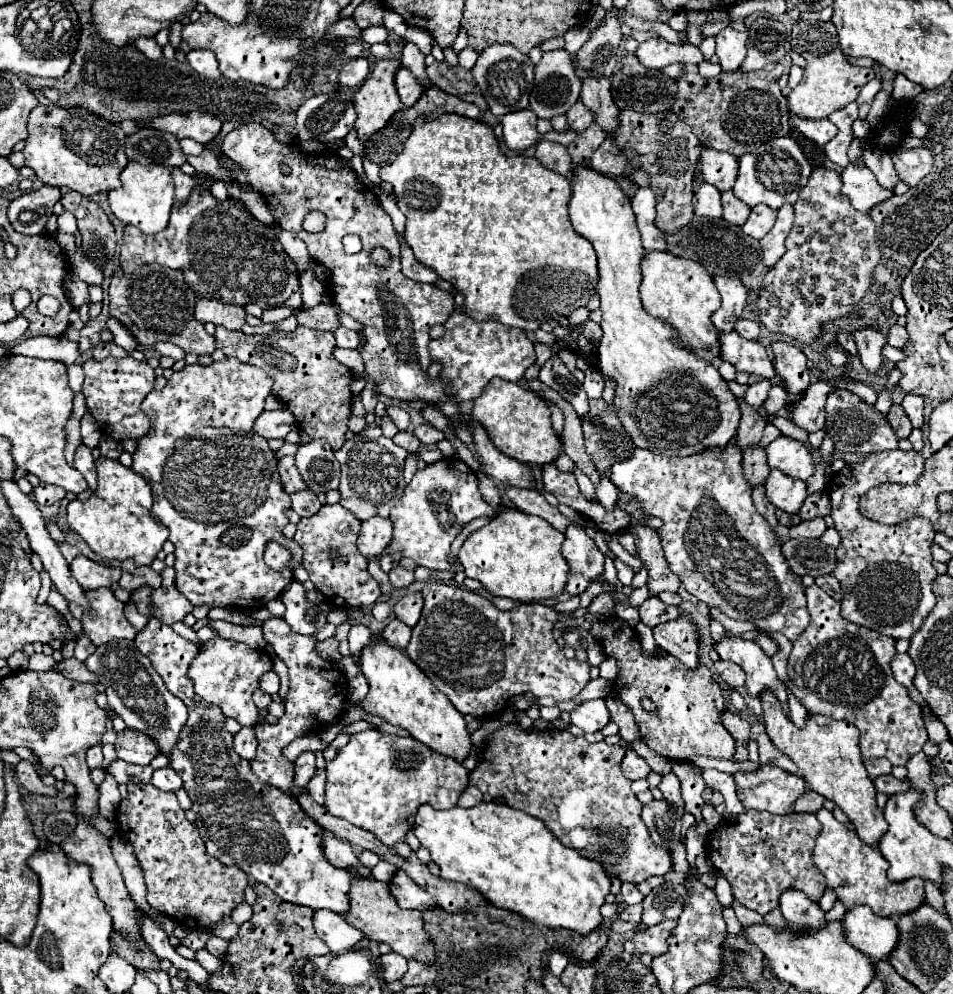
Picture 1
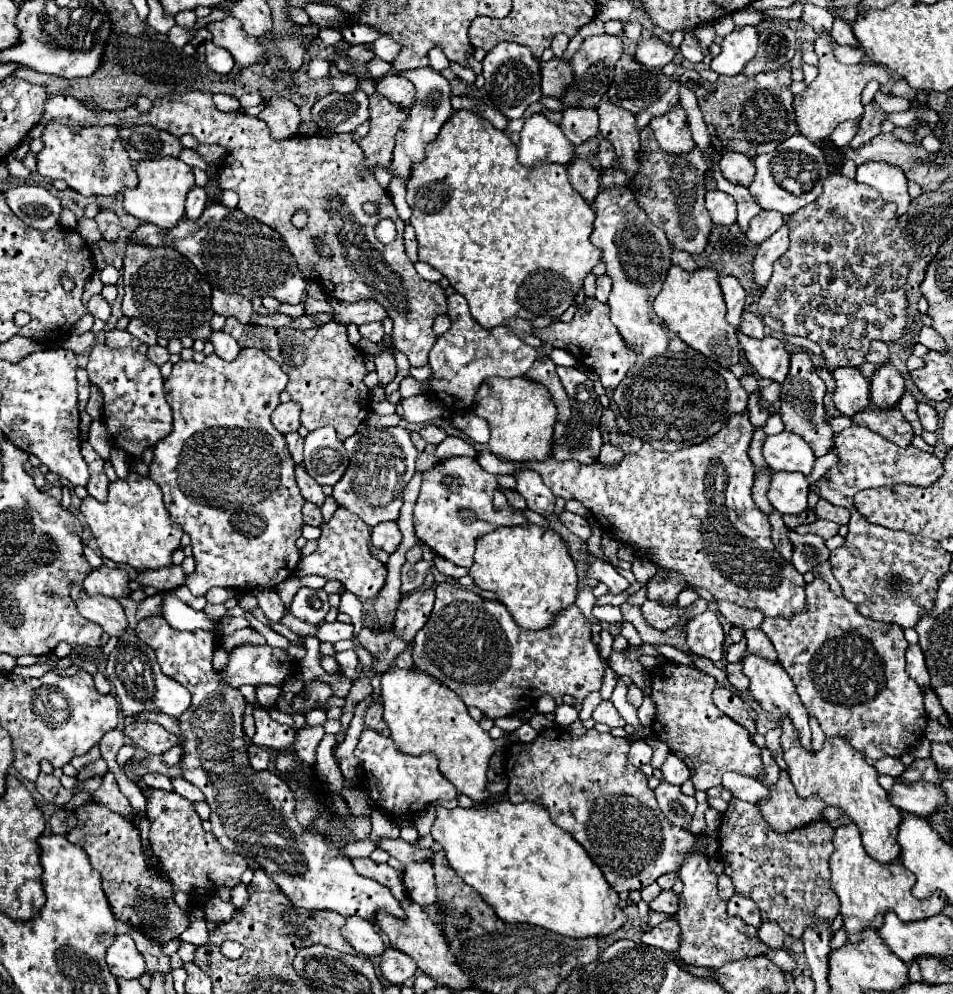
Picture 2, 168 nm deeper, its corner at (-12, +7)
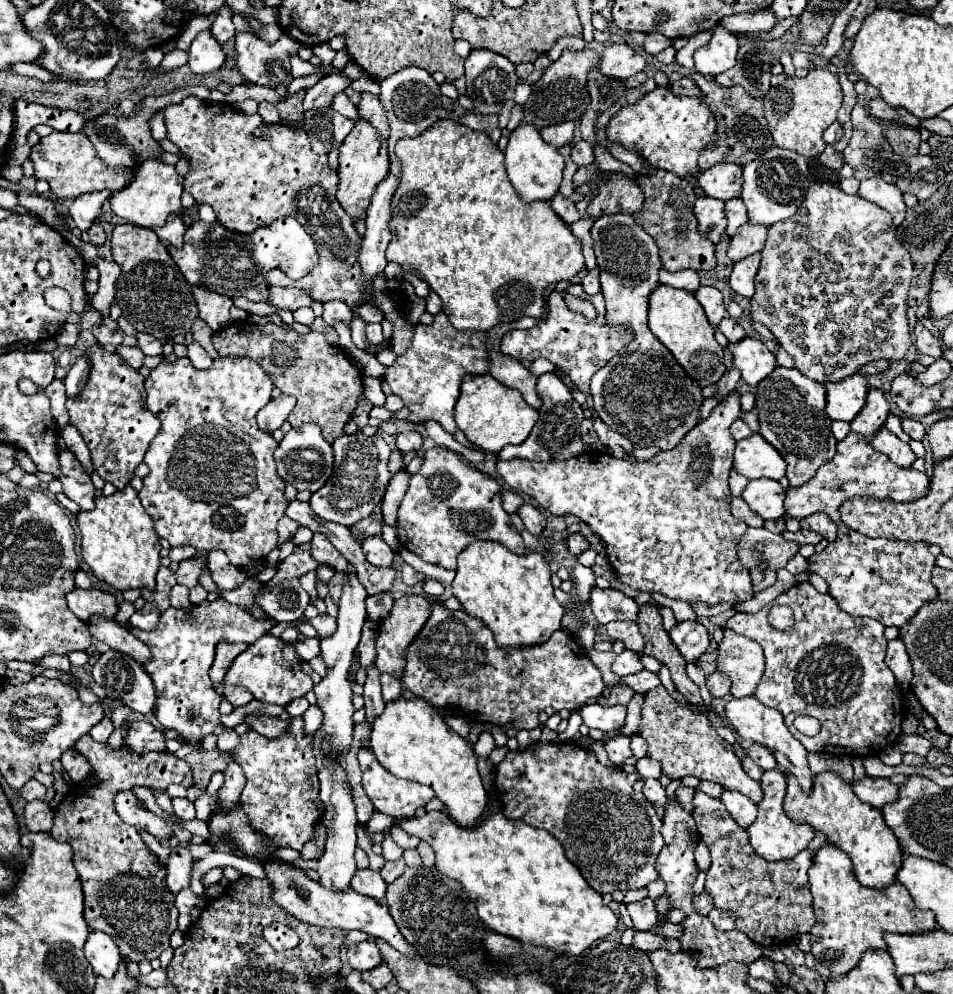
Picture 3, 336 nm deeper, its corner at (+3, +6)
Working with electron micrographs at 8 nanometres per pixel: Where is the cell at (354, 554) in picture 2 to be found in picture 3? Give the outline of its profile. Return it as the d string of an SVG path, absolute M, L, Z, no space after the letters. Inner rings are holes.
M313 534L313 540L311 540L313 548L311 548L311 556L319 562L319 564L333 564L337 572L345 572L345 564L347 560L341 556L341 552L337 552L333 548L333 544L321 536L321 534Z

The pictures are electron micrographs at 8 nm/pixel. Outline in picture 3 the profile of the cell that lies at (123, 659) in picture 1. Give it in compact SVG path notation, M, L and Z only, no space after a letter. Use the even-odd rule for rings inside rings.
M109 650L99 656L91 674L109 698L121 700L139 714L153 712L153 704L157 700L153 680L137 662L129 660L129 656Z

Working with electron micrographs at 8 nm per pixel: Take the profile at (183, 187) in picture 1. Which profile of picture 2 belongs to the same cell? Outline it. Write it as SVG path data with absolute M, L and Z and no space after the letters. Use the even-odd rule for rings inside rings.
M194 185L188 191L188 197L186 197L186 217L192 219L192 221L196 221L202 215L204 207L206 207L206 199L208 199L208 195L206 195L204 187Z

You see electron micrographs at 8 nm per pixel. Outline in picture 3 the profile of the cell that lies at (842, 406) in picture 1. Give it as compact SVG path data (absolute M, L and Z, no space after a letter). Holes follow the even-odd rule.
M881 428L877 432L877 436L871 440L871 446L901 468L909 468L915 462L913 450L907 444L903 444L895 434L891 434L887 428Z

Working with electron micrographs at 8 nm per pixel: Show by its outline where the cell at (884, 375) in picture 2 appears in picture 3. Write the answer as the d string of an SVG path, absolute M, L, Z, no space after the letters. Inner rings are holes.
M871 388L865 408L851 422L851 432L865 438L867 442L871 442L871 438L885 424L887 416L889 416L889 404L887 404L883 392L877 388Z

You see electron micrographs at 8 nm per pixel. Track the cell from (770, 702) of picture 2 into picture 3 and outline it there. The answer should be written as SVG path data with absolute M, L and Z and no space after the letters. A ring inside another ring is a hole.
M747 696L747 698L733 698L725 704L725 714L729 724L735 728L735 732L755 744L765 746L777 760L777 768L785 774L793 774L799 782L799 786L803 788L805 794L811 792L813 788L813 774L809 770L809 762L807 762L807 750L801 742L797 742L791 732L787 730L787 726L783 724L783 716L779 712L773 712L773 708L765 708L763 704L757 704L755 696Z

